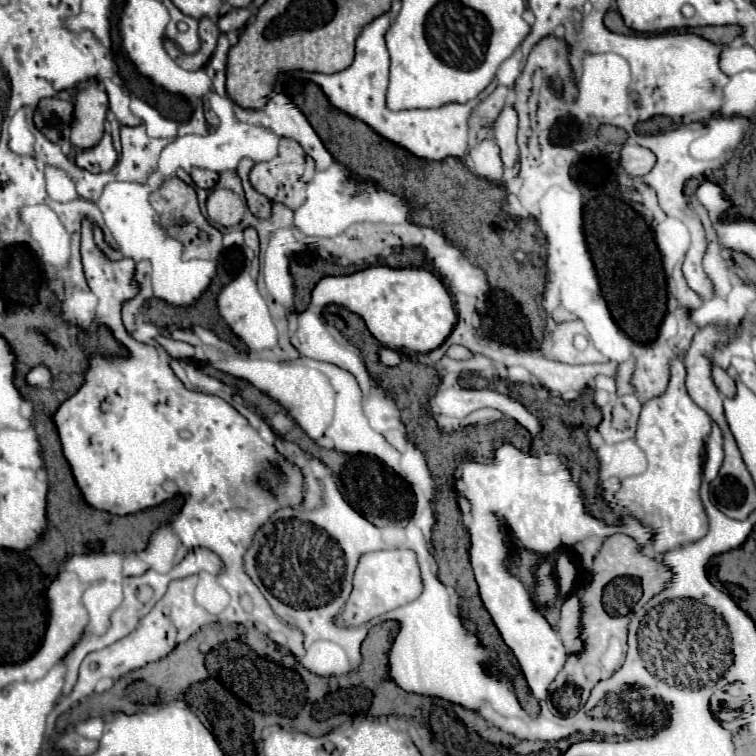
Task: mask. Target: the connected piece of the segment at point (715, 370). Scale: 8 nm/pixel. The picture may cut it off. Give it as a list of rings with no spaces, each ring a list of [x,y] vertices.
[[[712,366],[712,378],[714,378],[714,384],[718,386],[718,390],[726,396],[726,398],[734,398],[736,396],[736,382],[720,368],[720,366]]]

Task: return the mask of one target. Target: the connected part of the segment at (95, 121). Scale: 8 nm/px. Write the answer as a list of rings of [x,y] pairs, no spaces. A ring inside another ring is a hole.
[[[92,80],[88,88],[76,96],[76,124],[72,124],[70,140],[78,148],[94,146],[104,134],[104,122],[108,112],[106,90]]]

